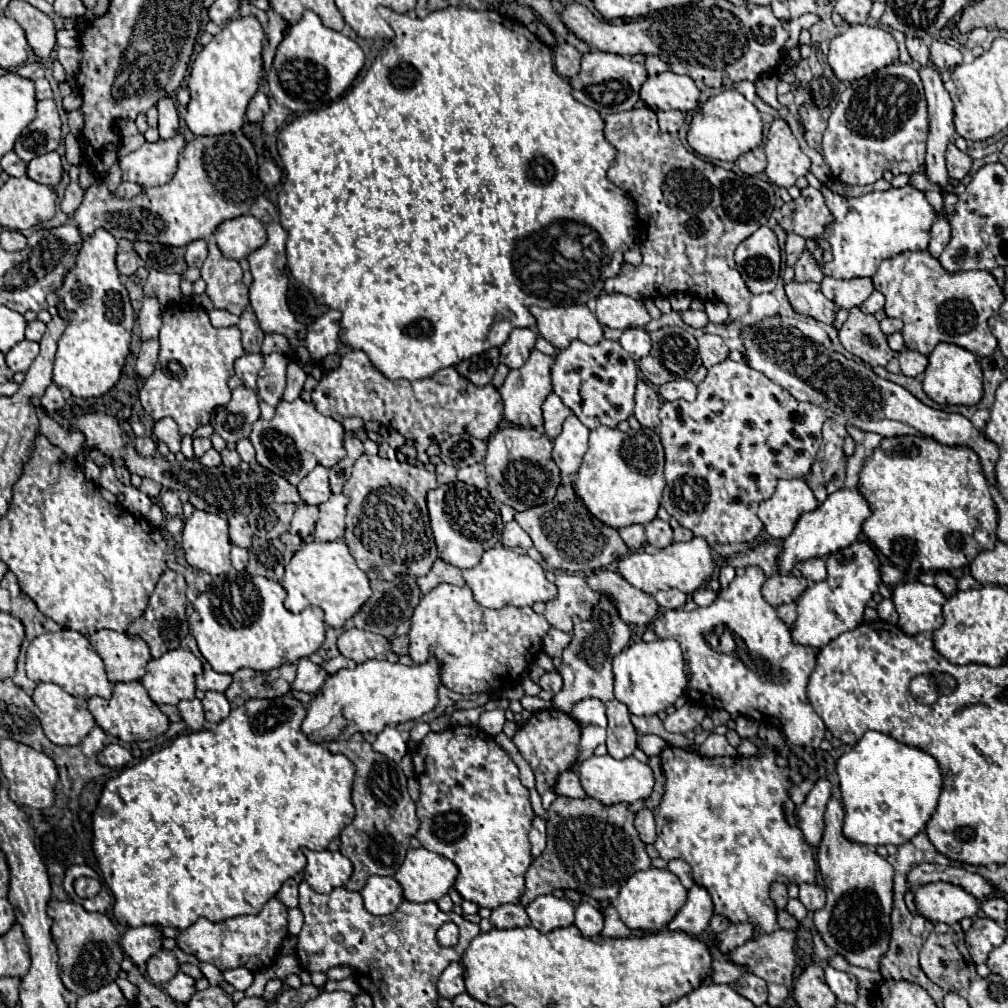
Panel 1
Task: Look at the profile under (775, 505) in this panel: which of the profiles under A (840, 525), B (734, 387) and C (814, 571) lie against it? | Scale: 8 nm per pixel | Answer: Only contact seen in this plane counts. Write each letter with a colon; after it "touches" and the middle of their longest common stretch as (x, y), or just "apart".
A: touches (798, 518)
B: touches (771, 495)
C: apart

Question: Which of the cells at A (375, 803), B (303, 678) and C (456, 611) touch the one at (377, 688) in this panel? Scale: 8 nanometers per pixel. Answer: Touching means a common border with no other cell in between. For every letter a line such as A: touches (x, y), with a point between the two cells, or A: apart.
A: touches (342, 739)
B: touches (323, 685)
C: touches (429, 659)

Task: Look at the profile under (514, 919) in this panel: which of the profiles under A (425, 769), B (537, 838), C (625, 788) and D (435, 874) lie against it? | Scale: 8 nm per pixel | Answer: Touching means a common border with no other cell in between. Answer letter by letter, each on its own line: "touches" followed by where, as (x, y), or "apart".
A: touches (505, 903)
B: apart
C: apart
D: apart

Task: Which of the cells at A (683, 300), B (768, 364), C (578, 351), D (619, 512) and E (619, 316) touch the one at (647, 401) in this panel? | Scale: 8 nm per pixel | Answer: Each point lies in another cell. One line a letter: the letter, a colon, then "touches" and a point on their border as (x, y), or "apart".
A: apart
B: apart
C: touches (634, 396)
D: touches (648, 427)
E: apart

